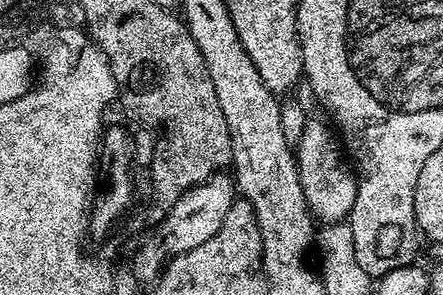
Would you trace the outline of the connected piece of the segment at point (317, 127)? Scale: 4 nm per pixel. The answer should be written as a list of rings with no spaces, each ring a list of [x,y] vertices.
[[[308,120],[304,133],[294,150],[295,162],[299,168],[299,178],[301,187],[305,191],[307,206],[311,209],[312,214],[323,223],[342,222],[344,219],[350,218],[351,208],[357,199],[359,182],[356,170],[349,164],[332,126],[326,120],[323,121]]]

